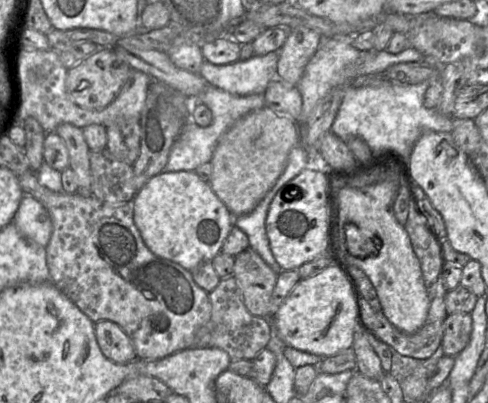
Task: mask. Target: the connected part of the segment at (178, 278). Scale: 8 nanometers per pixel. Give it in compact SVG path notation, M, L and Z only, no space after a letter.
M29 170L23 174L16 174L19 184L25 195L34 197L48 212L52 233L50 240L45 247L46 263L50 274L51 282L65 294L93 323L101 320L108 320L120 326L131 339L137 358L143 360L158 360L173 353L195 346L195 338L198 330L208 323L211 318L212 305L209 293L199 287L193 280L191 271L183 268L177 263L160 258L153 254L144 243L141 234L133 219L133 201L125 204L110 204L97 199L94 196L85 197L78 193L68 194L65 192L54 192L39 184L36 173Z

